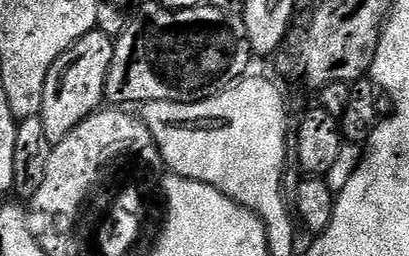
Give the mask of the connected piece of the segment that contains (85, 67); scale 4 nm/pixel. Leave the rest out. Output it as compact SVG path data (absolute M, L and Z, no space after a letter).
M94 28L84 35L56 63L52 63L52 71L48 71L48 79L44 83L44 103L40 114L44 123L44 132L48 134L51 146L59 145L80 123L84 123L91 115L103 108L106 101L106 84L108 83L108 67L112 67L115 38L104 35Z

